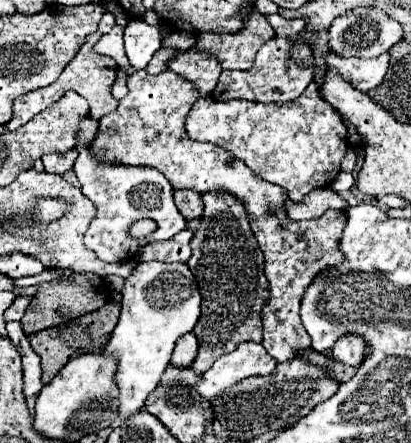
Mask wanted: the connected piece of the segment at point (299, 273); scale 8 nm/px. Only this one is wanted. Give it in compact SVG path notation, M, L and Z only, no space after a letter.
M115 25L107 35L101 35L93 47L93 51L109 55L117 61L119 69L127 73L129 87L129 93L119 101L119 107L99 119L99 131L91 143L93 157L109 165L155 167L169 179L173 189L193 189L197 193L227 191L241 199L247 209L251 231L265 253L265 273L271 287L271 297L261 311L261 343L277 363L297 357L303 349L311 347L311 339L299 319L299 305L307 287L313 283L317 273L337 267L347 259L339 249L341 233L347 223L345 211L329 209L319 219L293 221L285 211L287 191L283 187L253 175L251 169L229 151L213 143L197 143L189 139L185 131L185 117L201 95L191 81L175 71L167 69L159 75L149 75L145 69L133 71L129 59L125 57L123 31L123 25Z

